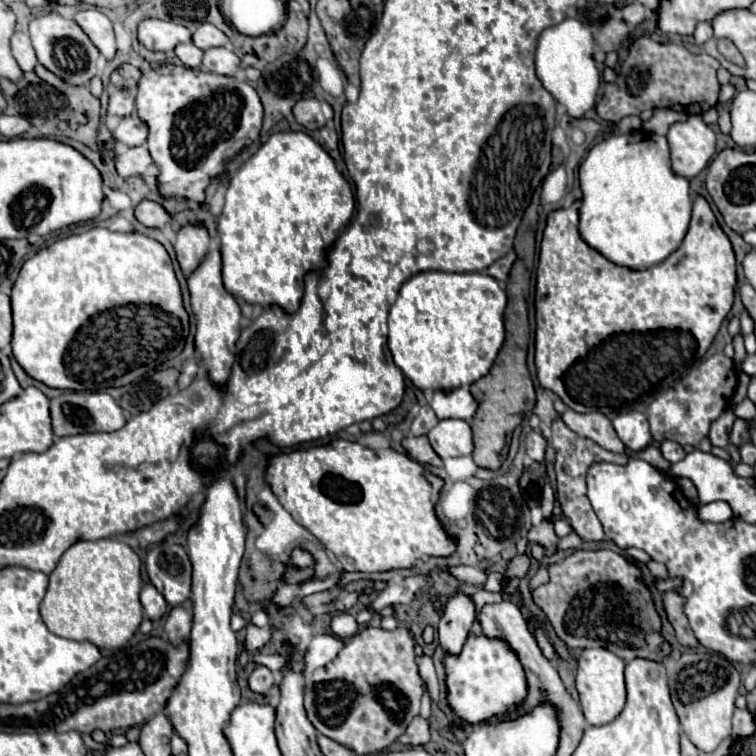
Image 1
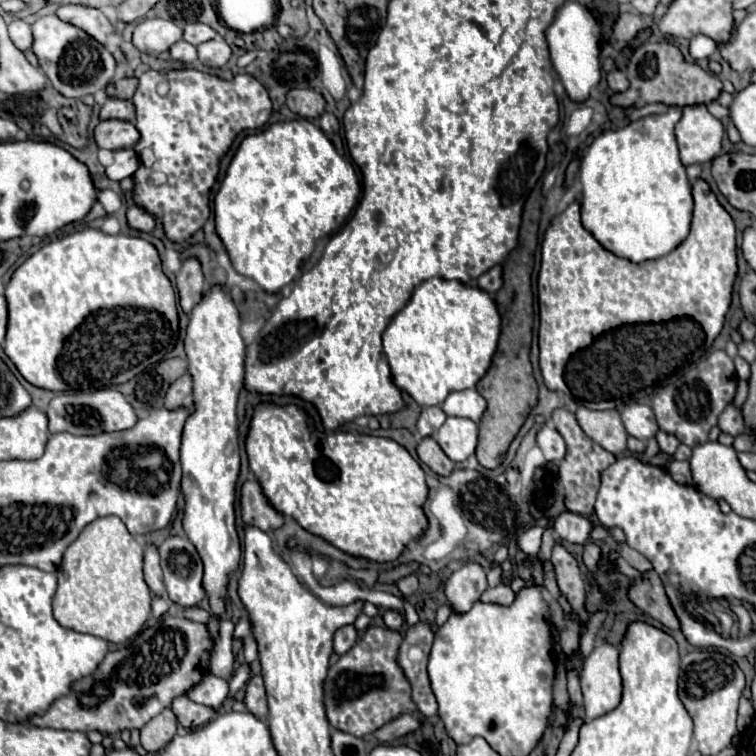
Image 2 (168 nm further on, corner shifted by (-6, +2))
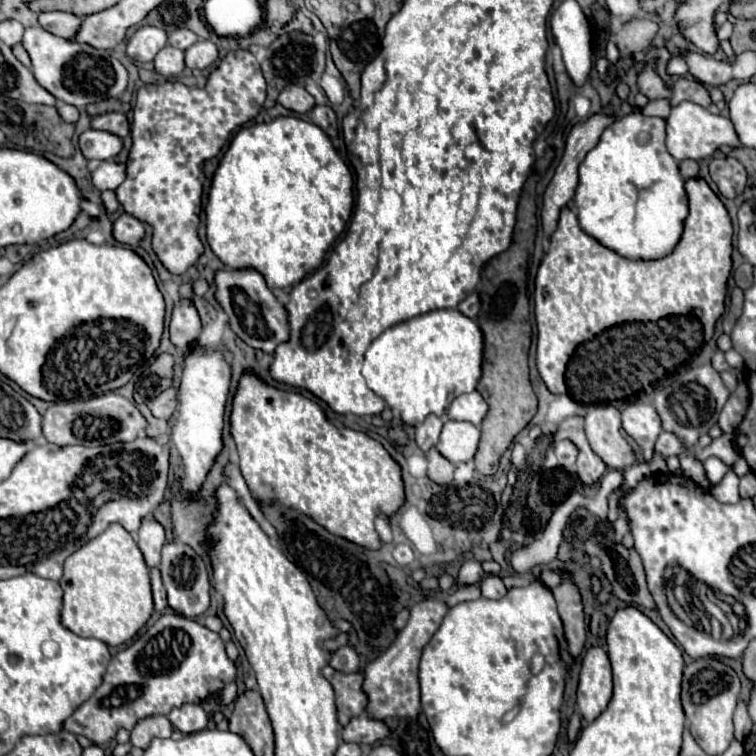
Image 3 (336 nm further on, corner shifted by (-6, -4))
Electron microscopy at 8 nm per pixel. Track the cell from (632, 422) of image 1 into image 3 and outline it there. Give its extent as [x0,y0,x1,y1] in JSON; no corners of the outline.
[622,403,662,461]

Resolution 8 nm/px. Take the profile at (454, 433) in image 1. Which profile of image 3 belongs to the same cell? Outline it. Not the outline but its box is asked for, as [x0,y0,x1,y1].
[436,419,480,463]

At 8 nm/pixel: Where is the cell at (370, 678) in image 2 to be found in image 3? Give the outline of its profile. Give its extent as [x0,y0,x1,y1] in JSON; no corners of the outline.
[332,673,366,725]

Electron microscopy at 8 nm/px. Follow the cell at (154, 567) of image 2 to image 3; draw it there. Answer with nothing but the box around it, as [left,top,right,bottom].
[136,517,166,569]

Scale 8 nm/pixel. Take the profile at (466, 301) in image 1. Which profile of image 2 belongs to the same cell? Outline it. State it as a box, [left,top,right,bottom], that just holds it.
[382,275,502,407]

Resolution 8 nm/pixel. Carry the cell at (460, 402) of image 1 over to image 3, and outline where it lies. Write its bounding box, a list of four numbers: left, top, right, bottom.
[446,391,488,425]

